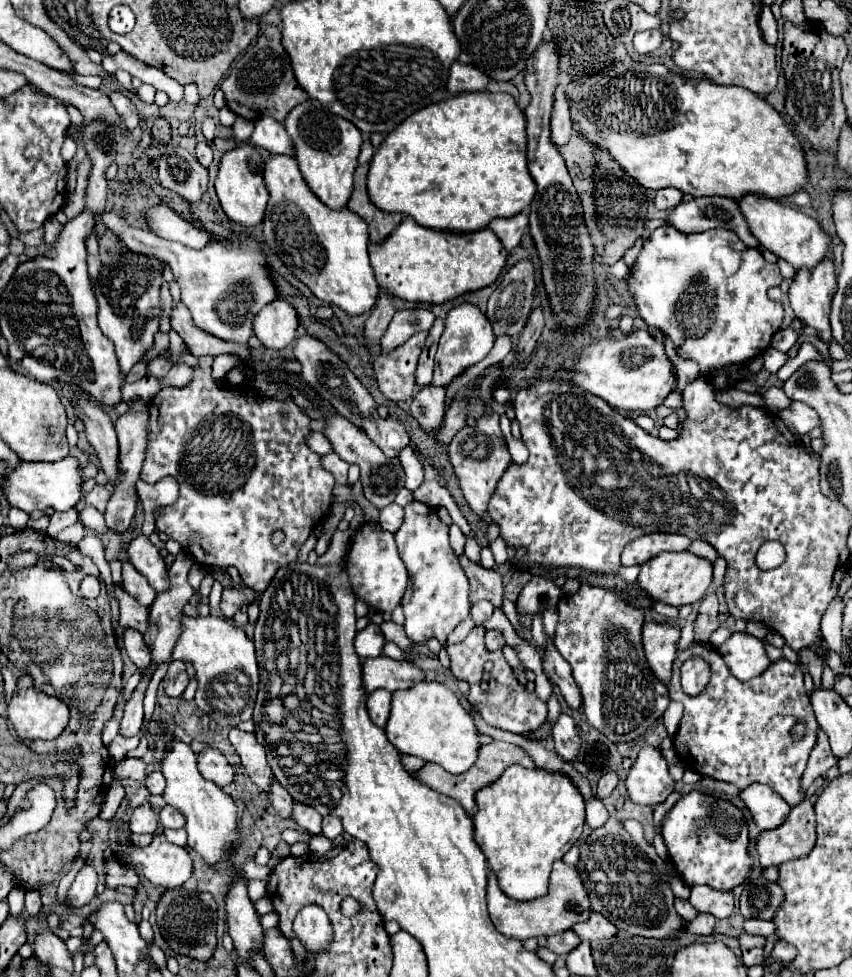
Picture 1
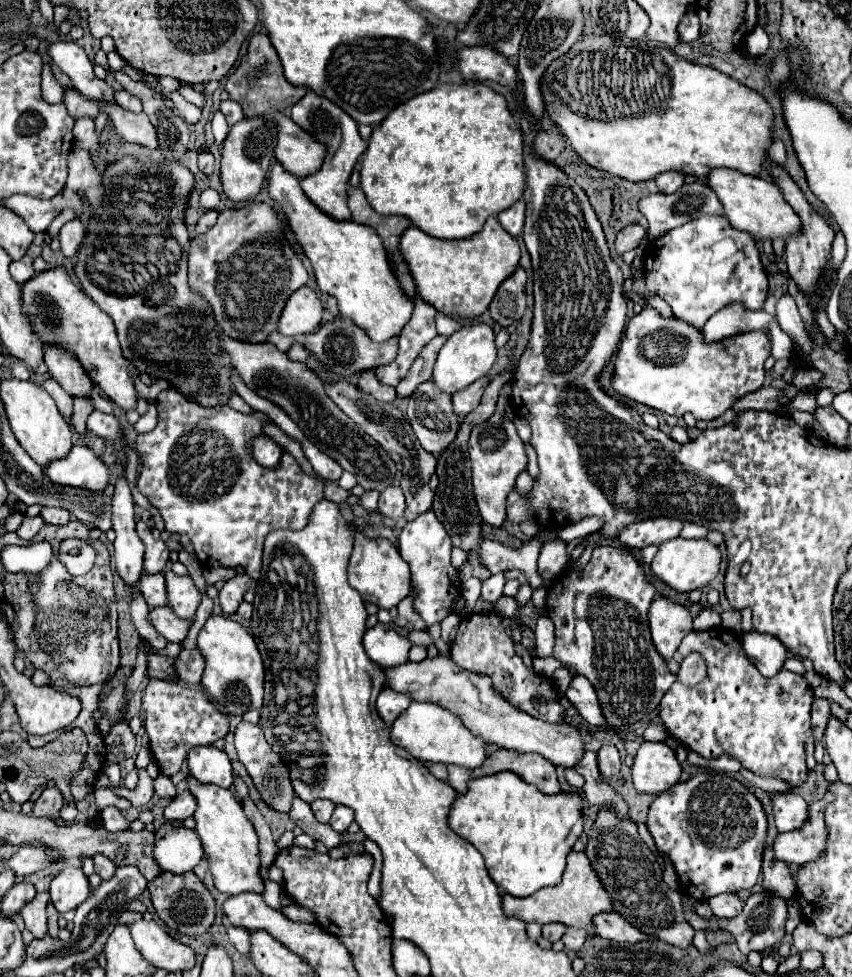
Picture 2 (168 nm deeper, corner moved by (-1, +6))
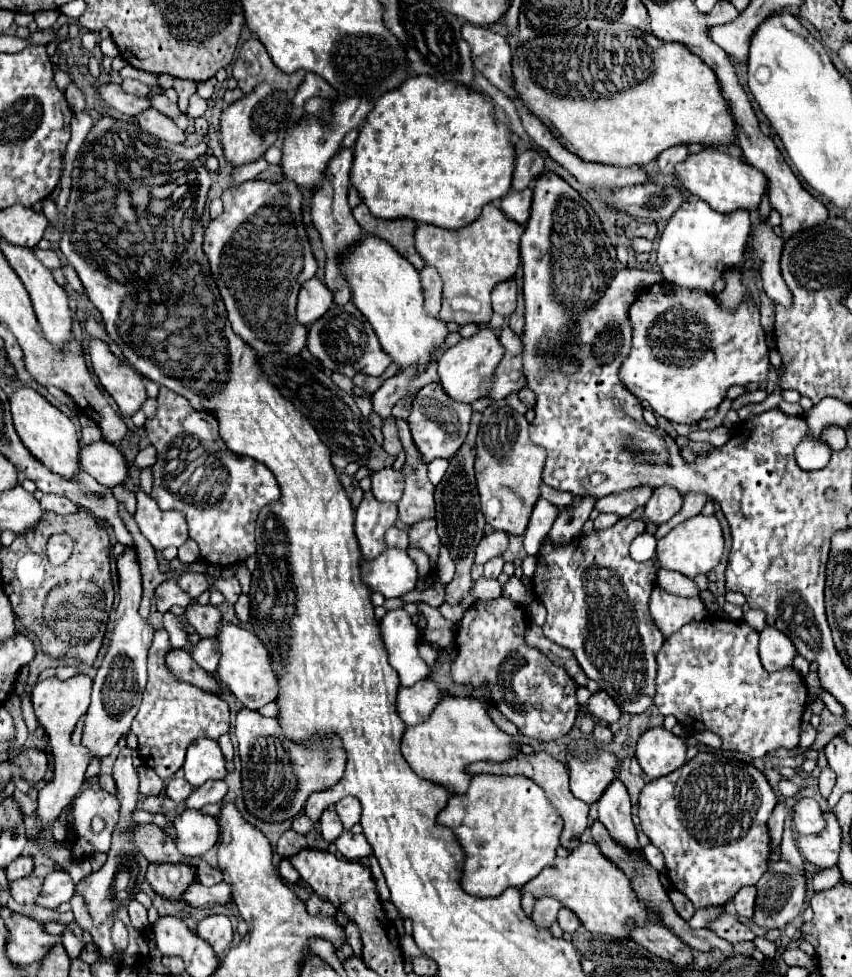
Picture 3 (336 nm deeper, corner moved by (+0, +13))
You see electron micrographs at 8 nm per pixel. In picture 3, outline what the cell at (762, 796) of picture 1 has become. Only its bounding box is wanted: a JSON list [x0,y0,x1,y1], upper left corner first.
[793,799,825,835]

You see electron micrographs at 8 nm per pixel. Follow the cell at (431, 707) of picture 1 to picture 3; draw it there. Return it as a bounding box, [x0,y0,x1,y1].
[401,695,521,795]

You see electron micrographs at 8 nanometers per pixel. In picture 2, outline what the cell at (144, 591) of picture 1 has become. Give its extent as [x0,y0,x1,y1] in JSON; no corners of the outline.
[140,574,166,606]

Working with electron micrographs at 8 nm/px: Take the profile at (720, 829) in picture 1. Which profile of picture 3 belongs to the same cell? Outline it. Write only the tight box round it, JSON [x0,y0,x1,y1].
[639,753,777,909]

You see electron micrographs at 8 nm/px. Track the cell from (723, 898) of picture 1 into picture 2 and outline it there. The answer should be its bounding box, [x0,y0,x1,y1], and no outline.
[706,894,742,918]

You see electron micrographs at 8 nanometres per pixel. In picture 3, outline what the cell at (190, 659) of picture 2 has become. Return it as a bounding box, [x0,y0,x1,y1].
[191,639,219,673]

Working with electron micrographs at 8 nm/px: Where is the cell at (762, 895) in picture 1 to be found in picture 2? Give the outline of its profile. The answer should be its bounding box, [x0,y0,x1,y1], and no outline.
[762,848,794,900]

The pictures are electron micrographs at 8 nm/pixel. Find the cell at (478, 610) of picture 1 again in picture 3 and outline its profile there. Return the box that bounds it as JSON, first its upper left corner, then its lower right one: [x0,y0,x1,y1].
[485,557,505,579]

